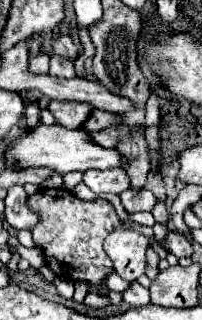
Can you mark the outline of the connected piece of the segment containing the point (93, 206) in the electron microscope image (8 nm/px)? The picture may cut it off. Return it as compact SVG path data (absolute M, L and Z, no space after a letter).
M39 190L27 200L27 204L31 210L41 214L41 222L33 226L31 232L35 244L43 248L49 268L59 276L71 278L73 282L83 280L89 284L99 284L107 294L109 290L105 286L105 276L113 272L113 266L103 250L103 240L109 236L109 232L127 226L117 218L113 204L107 200L85 202L69 190Z

